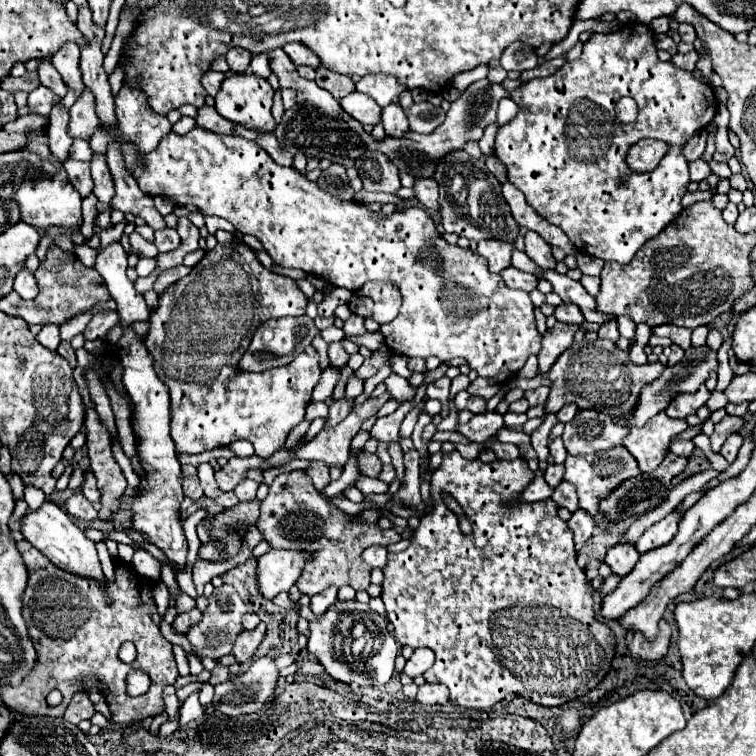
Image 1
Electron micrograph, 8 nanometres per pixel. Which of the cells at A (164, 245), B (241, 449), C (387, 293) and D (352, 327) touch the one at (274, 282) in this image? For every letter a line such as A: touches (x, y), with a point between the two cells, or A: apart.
A: apart
B: touches (244, 439)
C: apart
D: apart

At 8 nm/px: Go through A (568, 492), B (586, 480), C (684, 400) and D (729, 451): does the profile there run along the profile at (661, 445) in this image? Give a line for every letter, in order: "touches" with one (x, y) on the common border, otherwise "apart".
A: apart
B: touches (634, 457)
C: touches (673, 417)
D: apart

